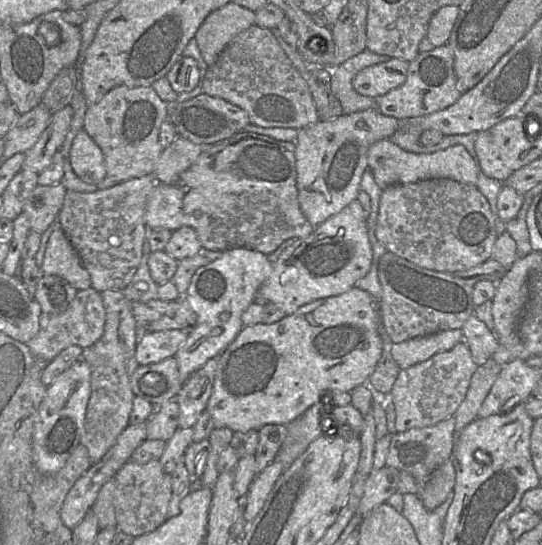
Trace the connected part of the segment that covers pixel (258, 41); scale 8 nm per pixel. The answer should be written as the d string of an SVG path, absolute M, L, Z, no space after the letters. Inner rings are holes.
M256 24L237 34L226 45L215 63L207 68L202 93L240 107L248 113L251 124L265 128L299 130L319 120L306 78L294 67L272 31Z

